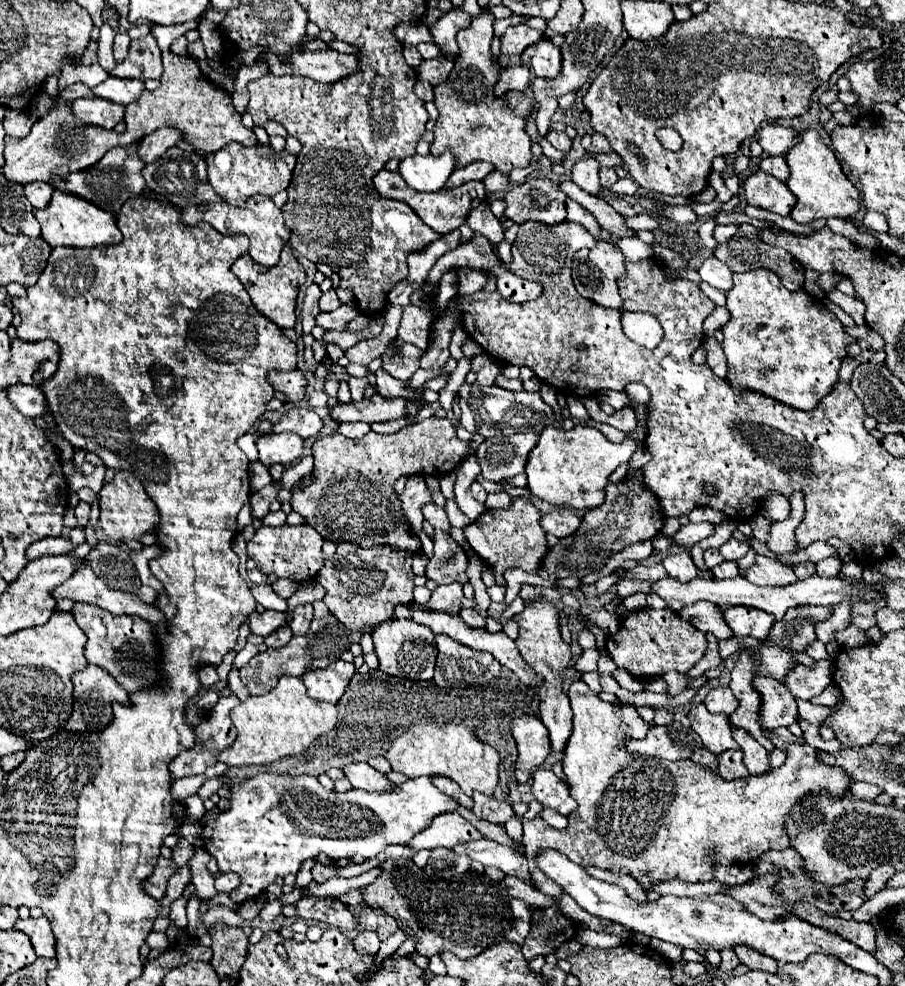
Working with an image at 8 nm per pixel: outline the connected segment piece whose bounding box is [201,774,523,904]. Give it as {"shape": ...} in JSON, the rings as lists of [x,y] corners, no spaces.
{"shape":[[[257,774],[241,784],[231,786],[231,808],[221,812],[213,822],[203,826],[201,840],[205,850],[217,860],[219,872],[237,872],[241,876],[239,888],[229,896],[243,904],[249,898],[265,892],[275,876],[295,874],[303,860],[325,852],[329,858],[349,858],[359,854],[373,858],[391,844],[407,844],[415,834],[425,830],[431,820],[445,812],[459,812],[479,828],[483,838],[491,838],[503,846],[511,846],[523,854],[523,844],[515,842],[505,826],[483,822],[471,810],[451,802],[431,778],[407,780],[403,786],[383,792],[335,792],[325,790],[315,776],[275,776]]]}

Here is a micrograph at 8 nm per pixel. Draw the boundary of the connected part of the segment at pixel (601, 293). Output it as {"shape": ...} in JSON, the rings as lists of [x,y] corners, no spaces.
{"shape":[[[597,242],[595,248],[583,248],[575,254],[573,258],[573,282],[575,282],[575,288],[577,292],[591,300],[591,302],[597,302],[601,306],[607,306],[607,308],[619,308],[621,306],[621,298],[619,298],[619,292],[617,292],[617,278],[625,274],[625,268],[623,268],[623,252],[619,250],[617,244],[613,242]]]}

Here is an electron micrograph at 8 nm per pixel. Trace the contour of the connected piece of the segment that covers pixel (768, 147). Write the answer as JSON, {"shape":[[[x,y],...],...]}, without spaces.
{"shape":[[[765,124],[757,134],[757,142],[761,144],[767,156],[785,156],[789,146],[795,144],[795,130],[775,124]]]}

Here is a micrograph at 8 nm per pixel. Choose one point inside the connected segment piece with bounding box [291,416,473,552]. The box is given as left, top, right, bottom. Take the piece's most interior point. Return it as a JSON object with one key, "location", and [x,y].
{"location":[352,499]}

